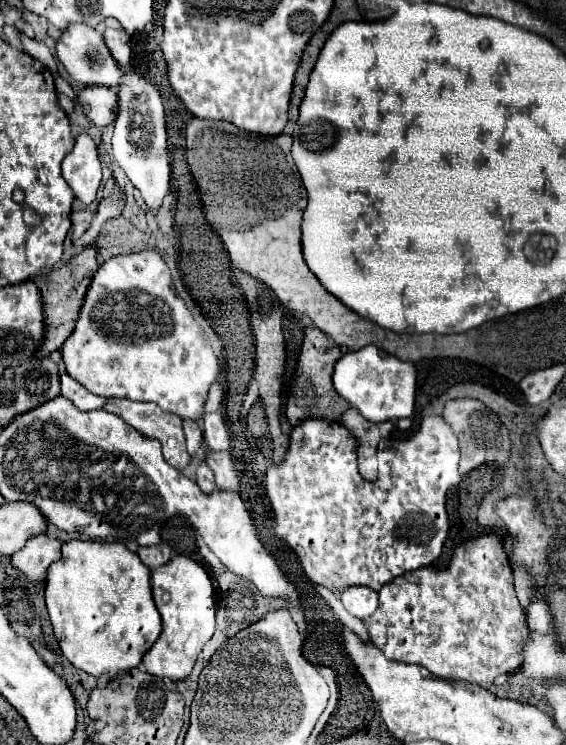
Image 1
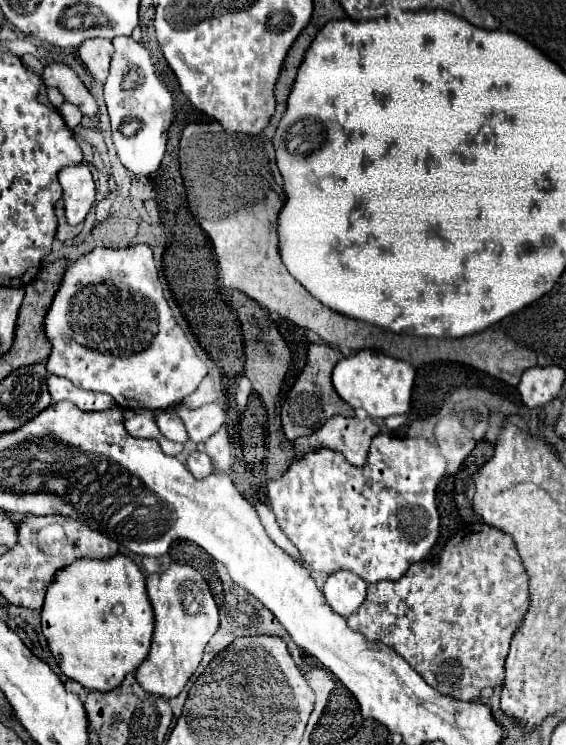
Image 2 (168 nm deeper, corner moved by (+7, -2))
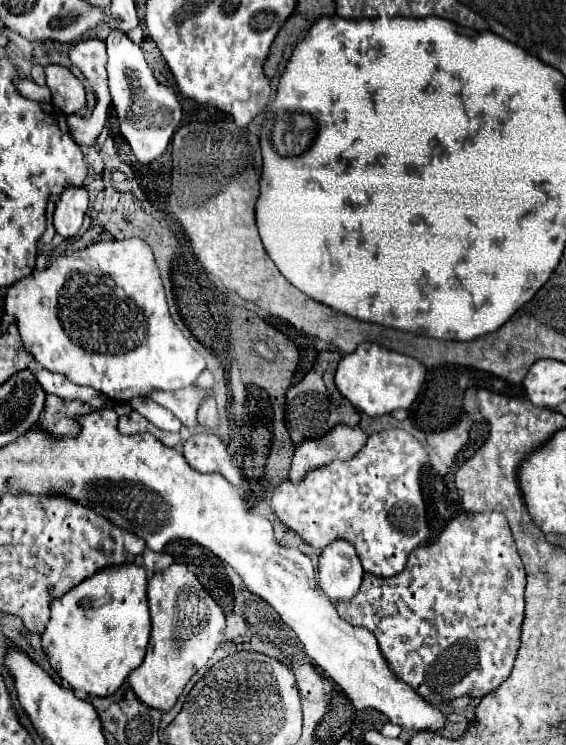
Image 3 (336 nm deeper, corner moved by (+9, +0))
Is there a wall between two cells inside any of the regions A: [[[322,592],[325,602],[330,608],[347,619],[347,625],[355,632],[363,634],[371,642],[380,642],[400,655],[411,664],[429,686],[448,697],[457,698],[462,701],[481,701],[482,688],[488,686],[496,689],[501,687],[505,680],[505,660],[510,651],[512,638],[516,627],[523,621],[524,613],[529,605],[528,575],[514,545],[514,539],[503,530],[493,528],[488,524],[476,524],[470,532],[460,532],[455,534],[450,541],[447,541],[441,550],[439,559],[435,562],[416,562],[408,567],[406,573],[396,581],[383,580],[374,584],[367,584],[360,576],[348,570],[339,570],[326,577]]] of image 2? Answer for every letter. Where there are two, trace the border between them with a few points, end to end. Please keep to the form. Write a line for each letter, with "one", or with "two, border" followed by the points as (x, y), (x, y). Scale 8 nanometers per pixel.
A: two, border (369, 585), (366, 588), (366, 595), (361, 604), (346, 618)

